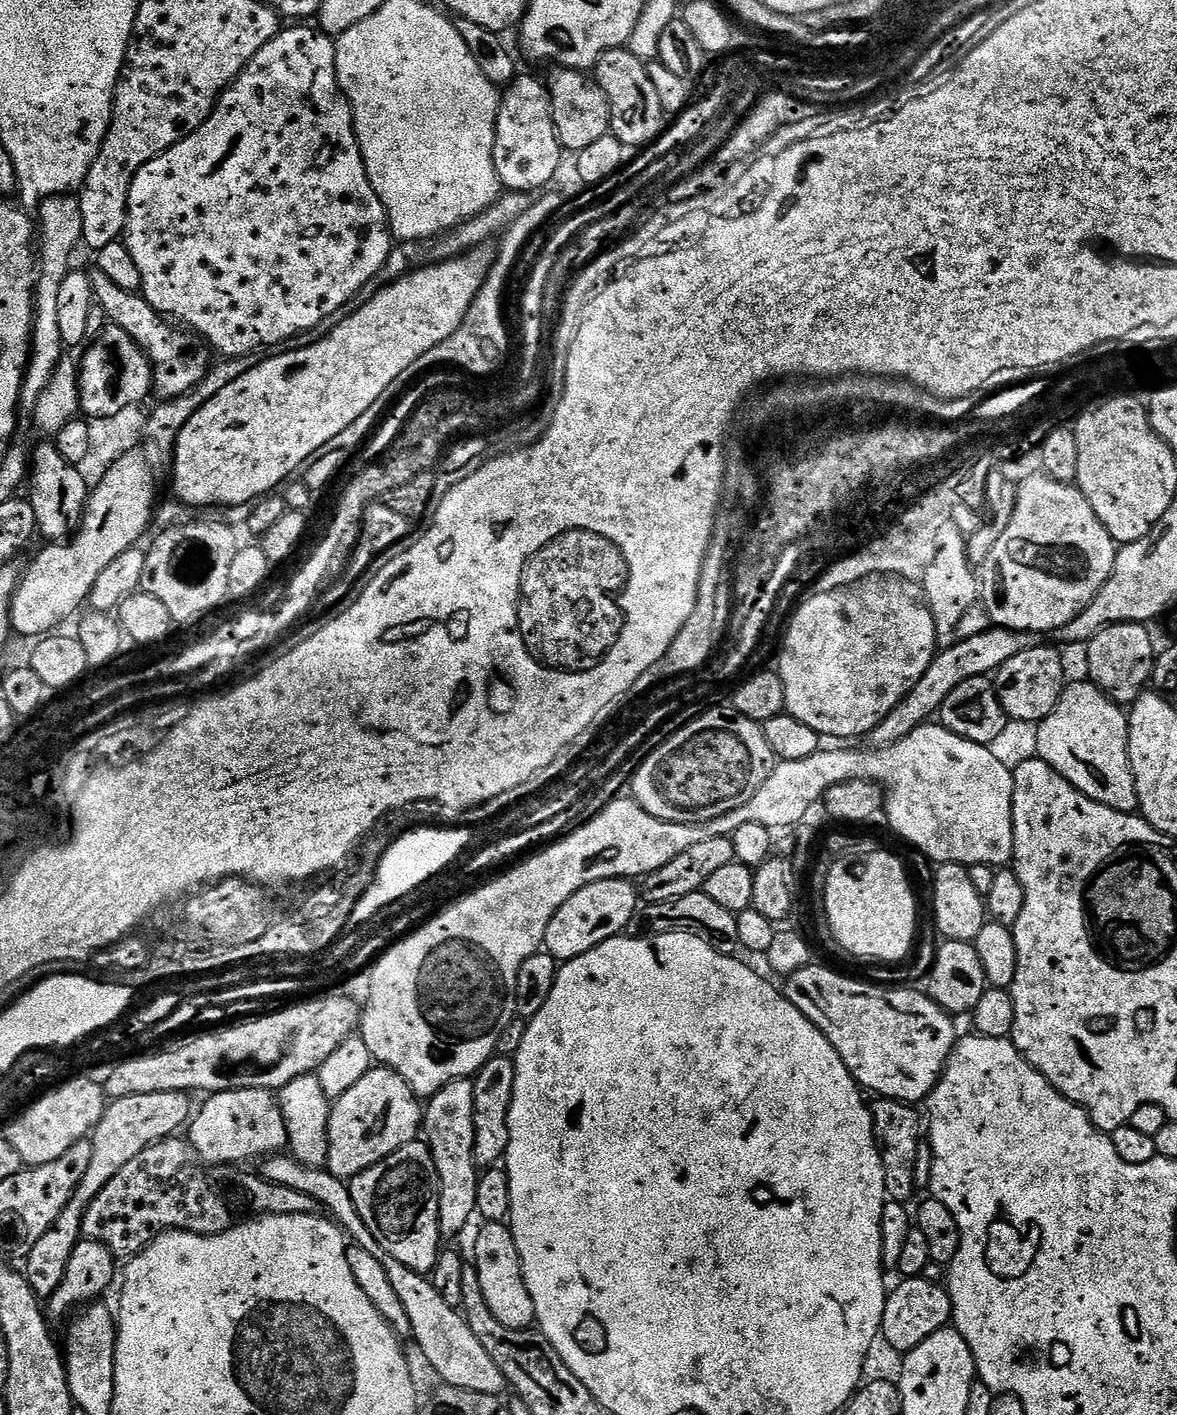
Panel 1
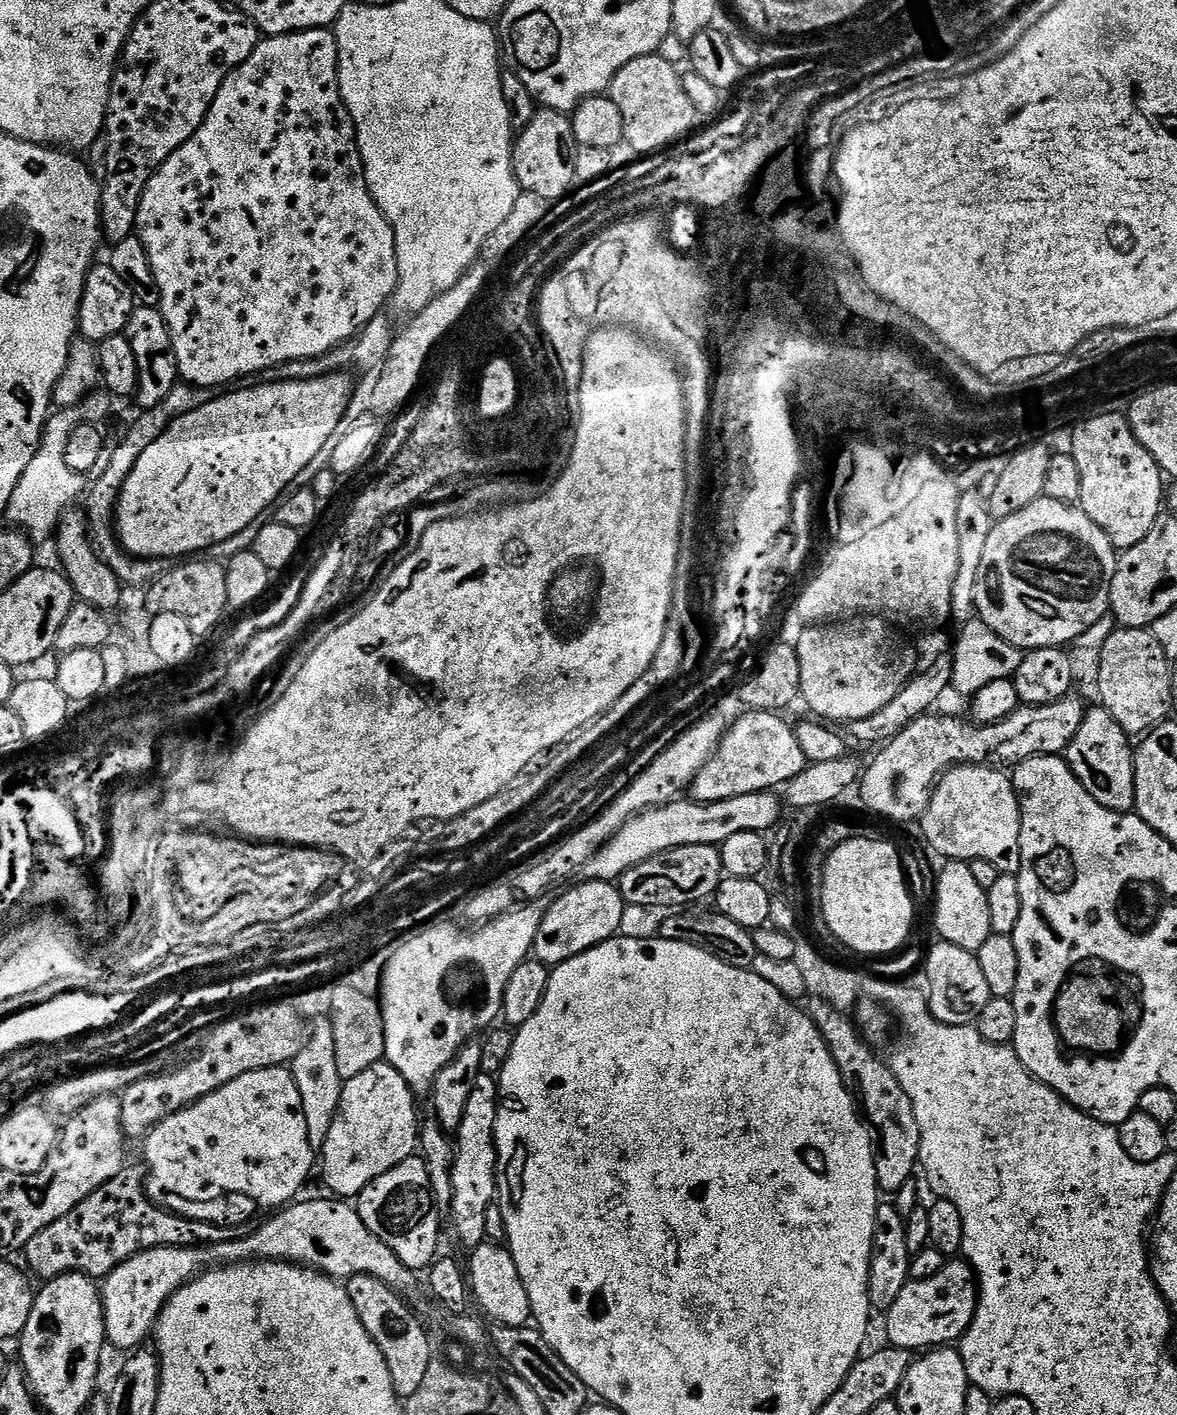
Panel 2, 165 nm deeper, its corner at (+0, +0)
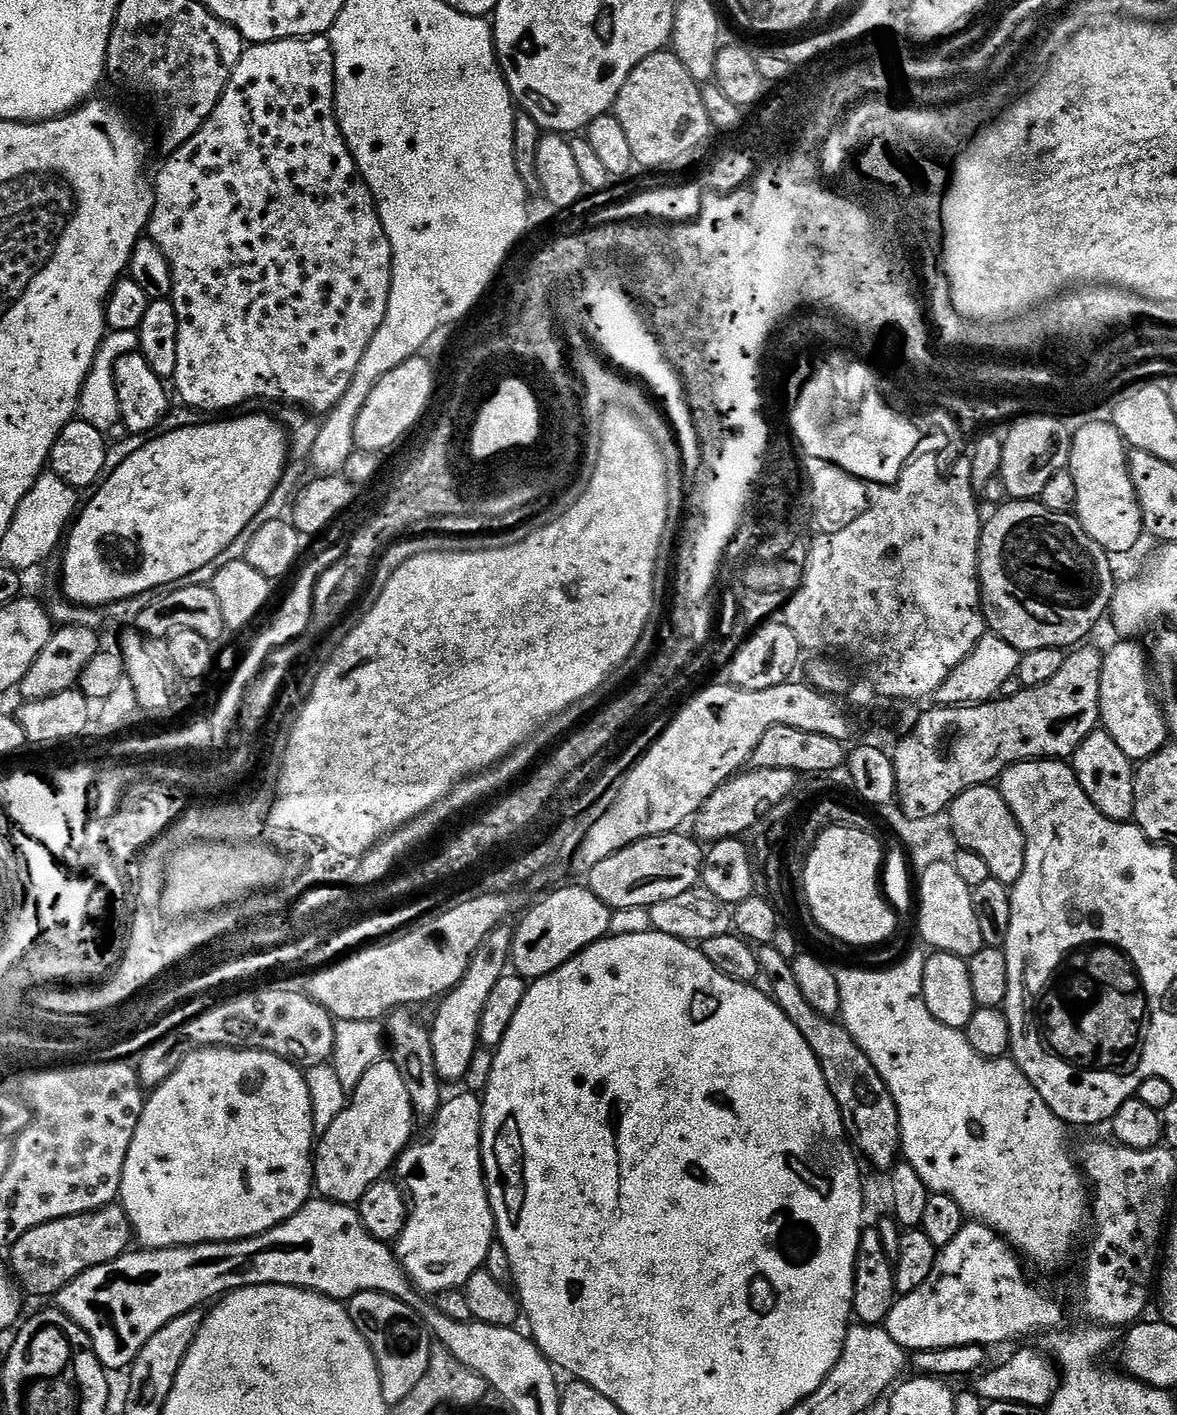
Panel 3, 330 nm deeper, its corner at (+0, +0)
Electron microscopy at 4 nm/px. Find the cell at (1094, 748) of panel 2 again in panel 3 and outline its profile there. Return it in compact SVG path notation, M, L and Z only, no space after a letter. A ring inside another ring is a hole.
M1103 730L1091 732L1084 739L1082 746L1070 758L1070 766L1076 771L1078 782L1082 790L1094 802L1094 806L1106 818L1111 820L1131 821L1136 806L1136 774L1133 761L1122 754L1118 742L1110 738L1110 734Z

